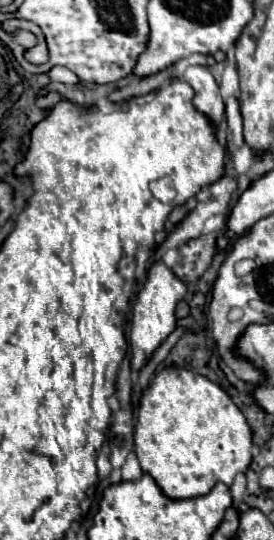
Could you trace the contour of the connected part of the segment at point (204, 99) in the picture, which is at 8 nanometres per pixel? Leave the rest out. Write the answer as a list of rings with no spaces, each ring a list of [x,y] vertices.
[[[188,66],[182,76],[196,92],[194,108],[202,112],[214,126],[220,126],[224,118],[224,102],[220,98],[218,84],[206,66]]]

